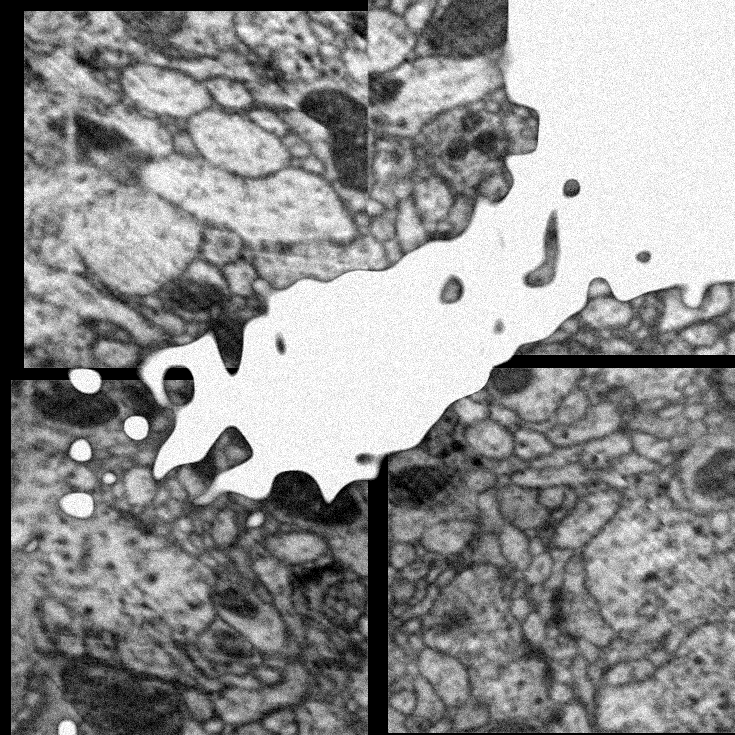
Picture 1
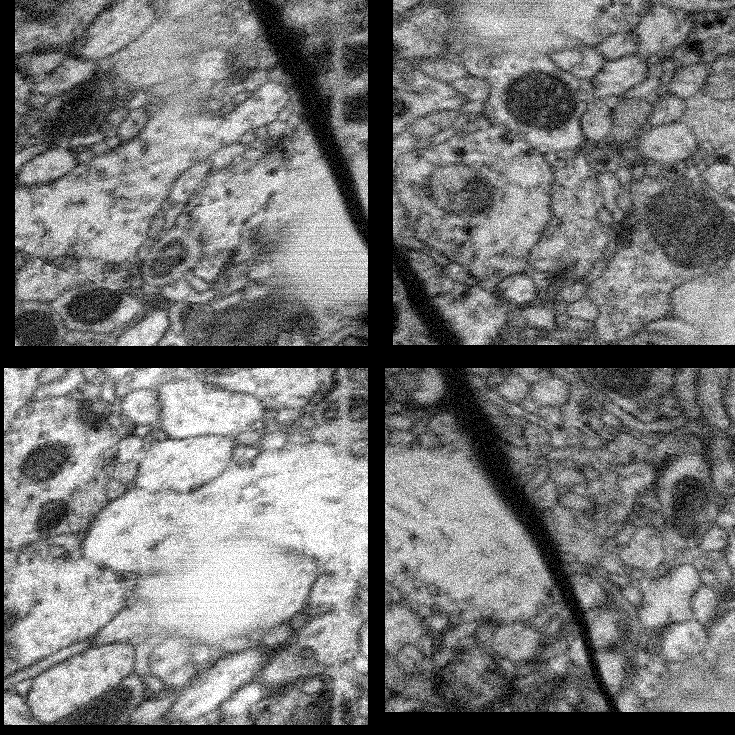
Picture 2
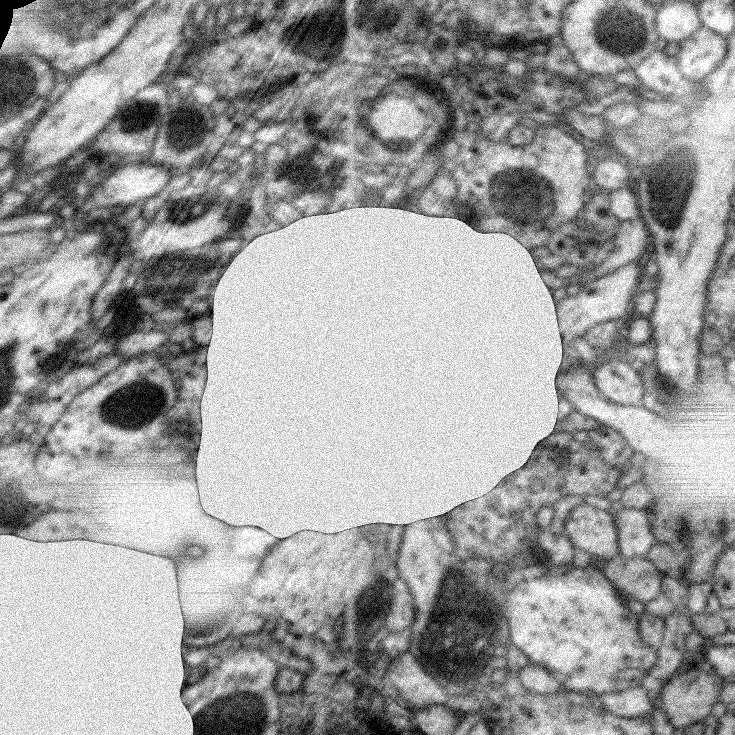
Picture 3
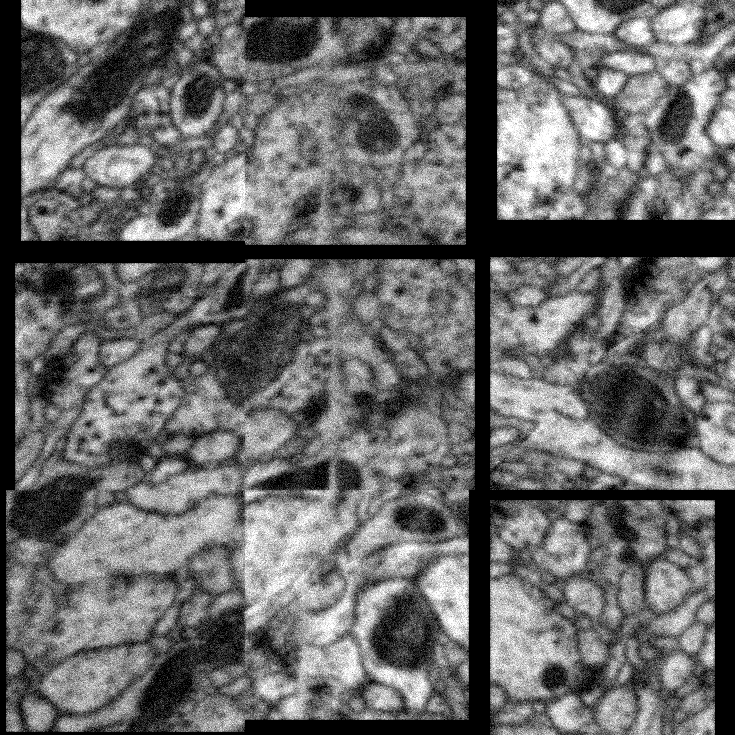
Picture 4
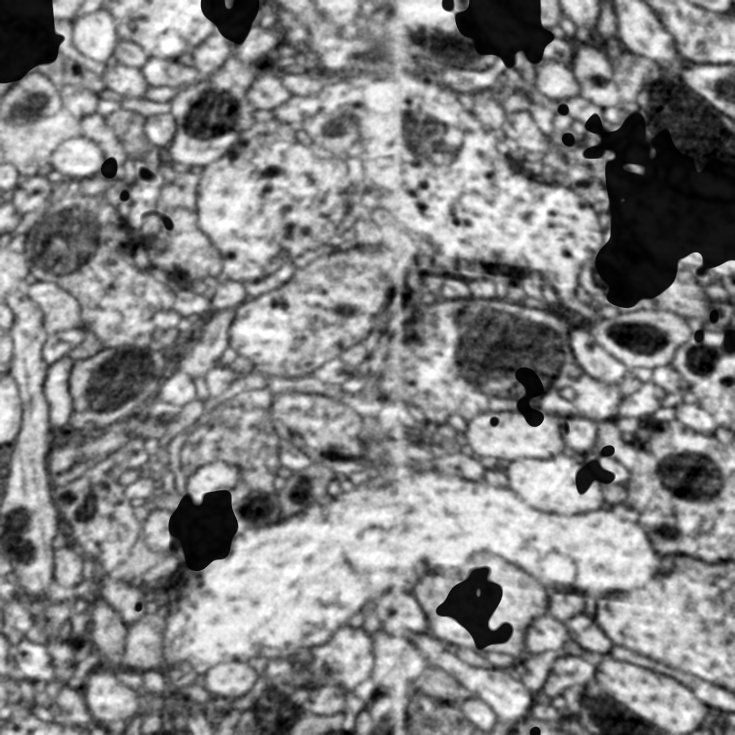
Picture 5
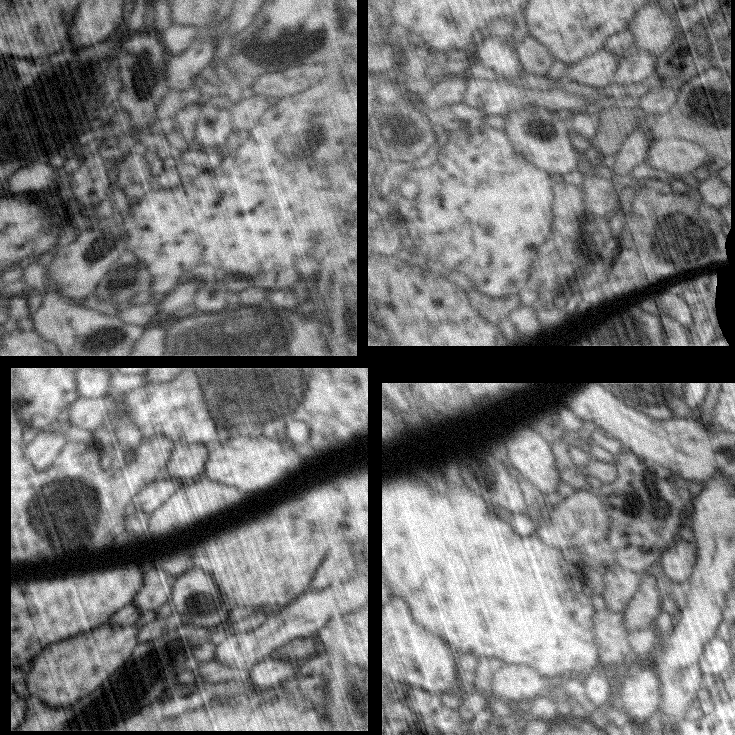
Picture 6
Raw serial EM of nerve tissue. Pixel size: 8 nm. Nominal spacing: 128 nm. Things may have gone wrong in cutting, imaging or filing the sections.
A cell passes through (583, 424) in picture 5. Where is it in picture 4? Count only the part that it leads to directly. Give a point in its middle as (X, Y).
(215, 446)

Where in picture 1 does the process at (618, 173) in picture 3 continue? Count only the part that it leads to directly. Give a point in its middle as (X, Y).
(596, 511)

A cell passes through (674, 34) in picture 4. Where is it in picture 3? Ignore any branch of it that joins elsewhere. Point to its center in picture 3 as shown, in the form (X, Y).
(703, 50)

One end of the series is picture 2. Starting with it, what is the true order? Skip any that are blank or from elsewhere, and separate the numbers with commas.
2, 5, 6, 1, 4, 3

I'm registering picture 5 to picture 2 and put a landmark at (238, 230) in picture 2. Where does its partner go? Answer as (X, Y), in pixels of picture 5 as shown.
(542, 255)

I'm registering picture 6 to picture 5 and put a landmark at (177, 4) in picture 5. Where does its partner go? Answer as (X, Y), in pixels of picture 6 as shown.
(559, 0)

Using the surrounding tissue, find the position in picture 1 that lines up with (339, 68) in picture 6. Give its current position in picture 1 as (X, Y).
(20, 429)

